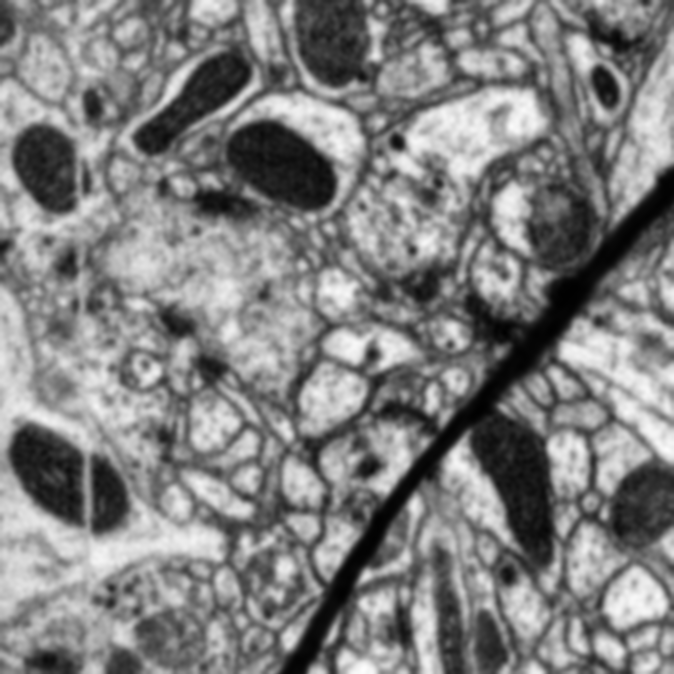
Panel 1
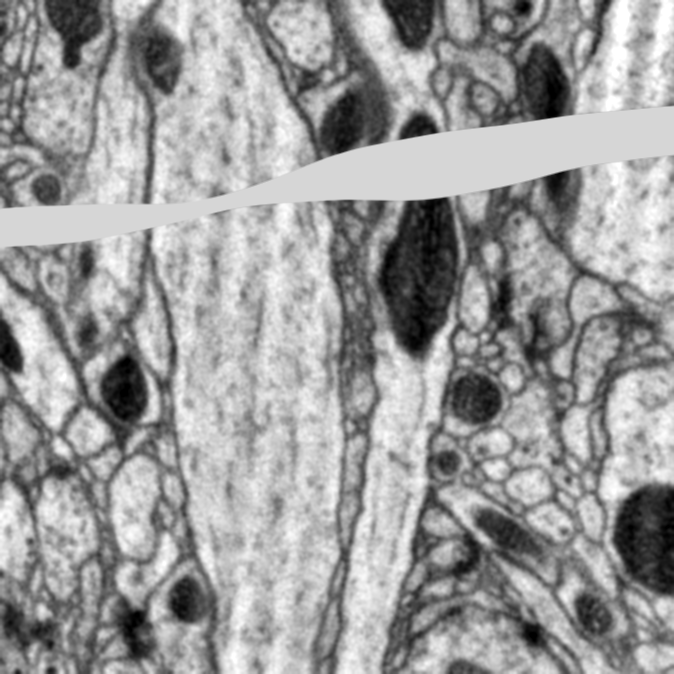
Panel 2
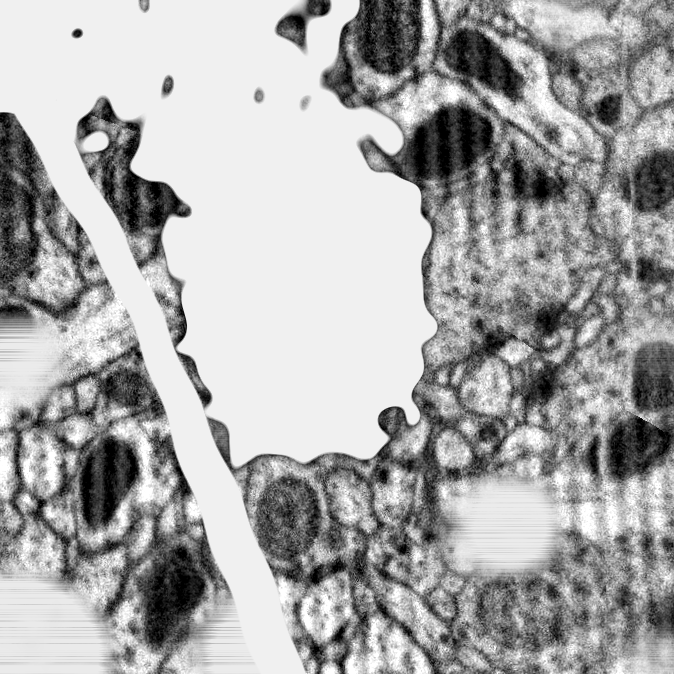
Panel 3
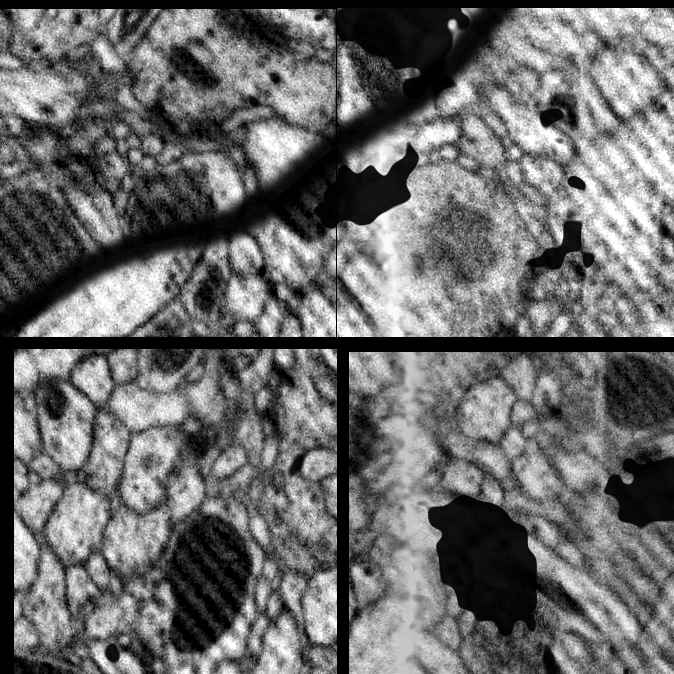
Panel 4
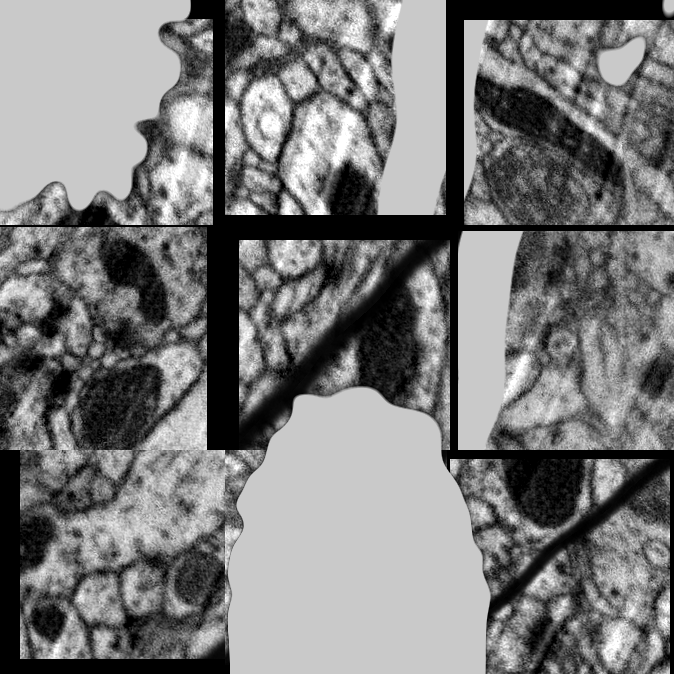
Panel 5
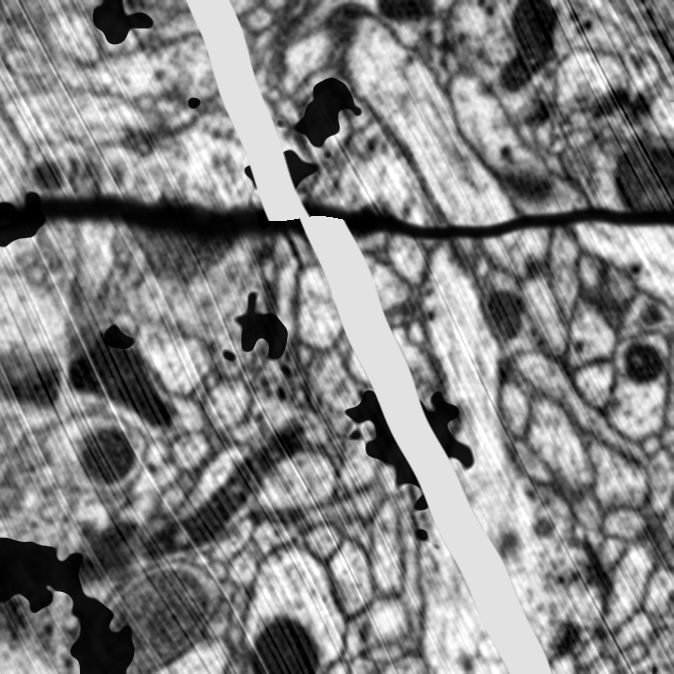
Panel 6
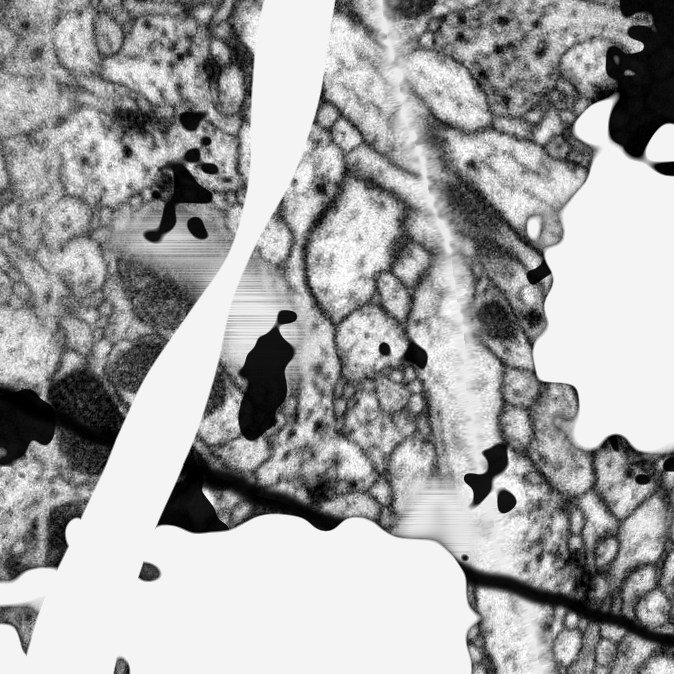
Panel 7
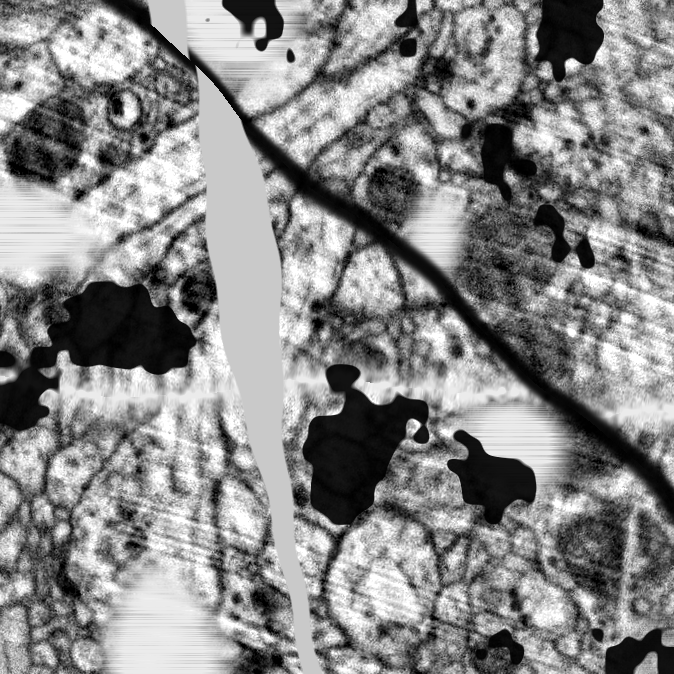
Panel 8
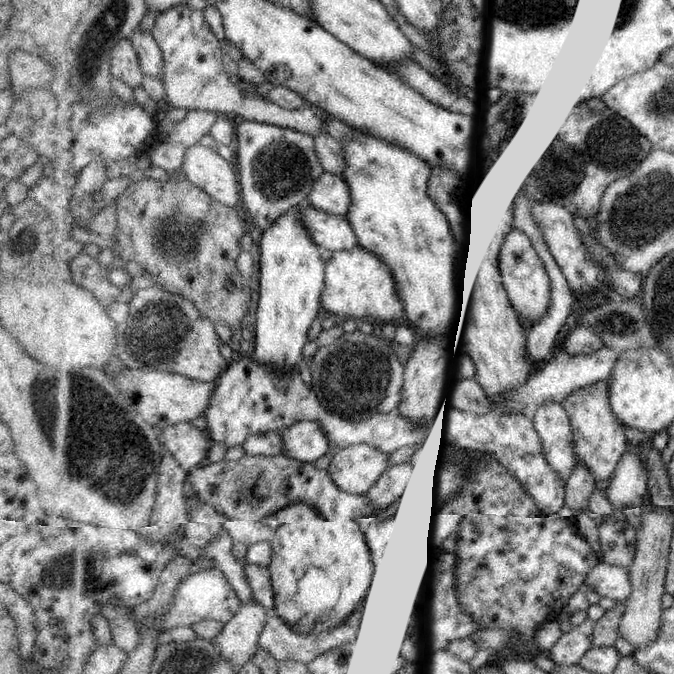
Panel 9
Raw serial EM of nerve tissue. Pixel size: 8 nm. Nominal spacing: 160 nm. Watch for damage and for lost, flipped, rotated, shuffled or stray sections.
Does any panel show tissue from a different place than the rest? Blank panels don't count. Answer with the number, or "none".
2

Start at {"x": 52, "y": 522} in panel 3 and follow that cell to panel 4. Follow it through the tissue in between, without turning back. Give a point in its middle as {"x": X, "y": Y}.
{"x": 100, "y": 470}

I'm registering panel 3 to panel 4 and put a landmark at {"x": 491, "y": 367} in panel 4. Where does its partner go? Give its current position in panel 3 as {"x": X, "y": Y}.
{"x": 495, "y": 339}

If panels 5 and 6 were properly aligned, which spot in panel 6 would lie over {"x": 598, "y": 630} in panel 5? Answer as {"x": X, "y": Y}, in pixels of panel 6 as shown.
{"x": 261, "y": 396}

